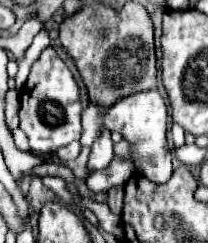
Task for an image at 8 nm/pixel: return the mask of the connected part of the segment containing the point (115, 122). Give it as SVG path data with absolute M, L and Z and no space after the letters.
M156 89L144 91L144 93L134 93L126 99L120 99L106 111L102 111L96 105L88 105L82 111L80 143L92 145L102 127L106 127L110 131L118 131L122 135L122 139L130 143L130 155L136 165L136 171L146 175L154 183L166 183L172 175L172 161L170 161L172 157L170 157L168 145L166 145L166 111L168 111L168 107Z

